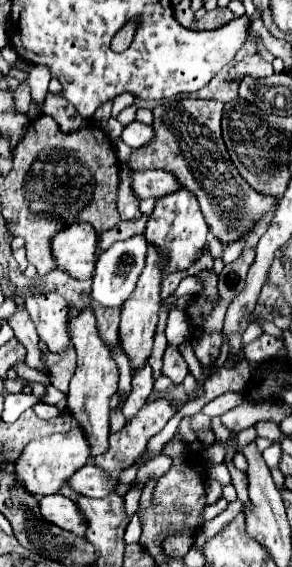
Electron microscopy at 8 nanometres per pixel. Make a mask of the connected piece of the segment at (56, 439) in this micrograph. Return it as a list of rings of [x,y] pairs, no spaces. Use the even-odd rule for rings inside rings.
[[[74,421],[72,431],[68,433],[56,433],[44,439],[36,439],[28,443],[20,459],[16,461],[16,473],[18,481],[28,487],[28,491],[34,491],[34,495],[50,495],[60,489],[60,483],[74,475],[76,469],[84,467],[90,459],[90,445],[84,429]]]

